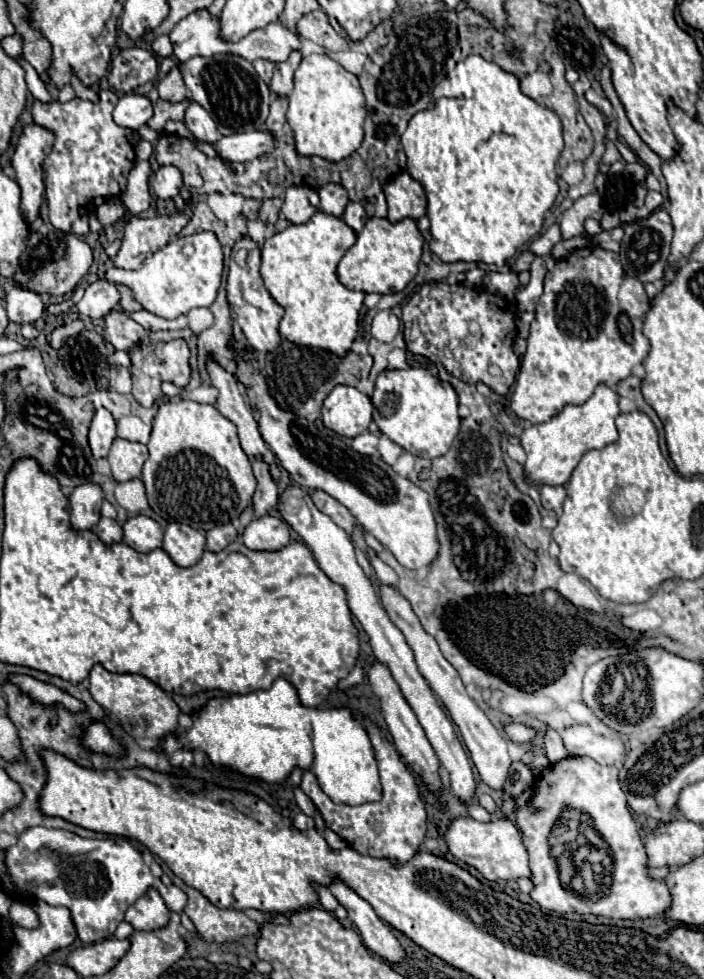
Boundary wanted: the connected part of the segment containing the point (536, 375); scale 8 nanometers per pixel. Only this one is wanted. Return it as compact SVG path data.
M586 245L556 261L556 267L546 273L544 293L536 305L536 319L530 325L528 347L522 355L520 373L510 397L512 411L530 423L546 423L566 405L586 403L600 381L616 387L616 383L626 379L632 367L642 363L648 355L650 343L642 333L644 311L648 311L648 307L650 303L644 285L624 273L614 251L606 251L598 245Z

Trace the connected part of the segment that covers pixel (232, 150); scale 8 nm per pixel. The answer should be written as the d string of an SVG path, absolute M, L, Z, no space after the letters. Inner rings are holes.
M250 131L222 137L214 145L222 157L230 161L252 161L260 155L266 155L276 147L276 137L268 131Z

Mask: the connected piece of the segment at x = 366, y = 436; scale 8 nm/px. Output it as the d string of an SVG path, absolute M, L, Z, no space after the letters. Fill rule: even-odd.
M364 431L362 435L352 439L352 449L360 451L362 455L374 455L376 447L378 447L378 437L372 435L370 431Z

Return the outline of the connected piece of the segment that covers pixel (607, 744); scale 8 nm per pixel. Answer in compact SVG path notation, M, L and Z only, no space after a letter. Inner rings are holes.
M574 725L562 733L562 739L570 753L590 757L600 765L620 765L626 759L626 745L618 735L604 737L586 725Z

